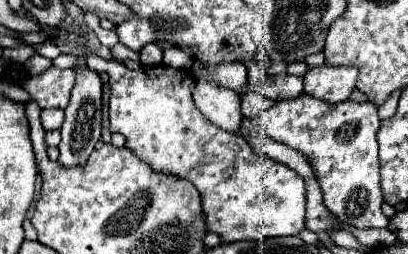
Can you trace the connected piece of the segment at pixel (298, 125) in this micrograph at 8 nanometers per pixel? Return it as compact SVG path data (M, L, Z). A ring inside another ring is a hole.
M307 94L295 100L275 102L275 106L259 113L255 124L257 134L299 150L311 162L325 208L339 222L339 230L387 228L389 224L389 218L381 212L383 194L379 186L377 130L377 108L371 102L357 104L347 100L341 104L325 104Z

